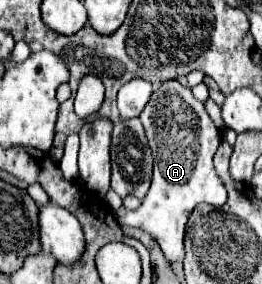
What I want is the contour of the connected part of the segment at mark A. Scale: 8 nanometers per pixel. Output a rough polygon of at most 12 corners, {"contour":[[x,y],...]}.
{"contour":[[179,81],[139,115],[153,181],[121,225],[149,233],[183,261],[199,203],[223,207],[213,167],[221,131]]}

